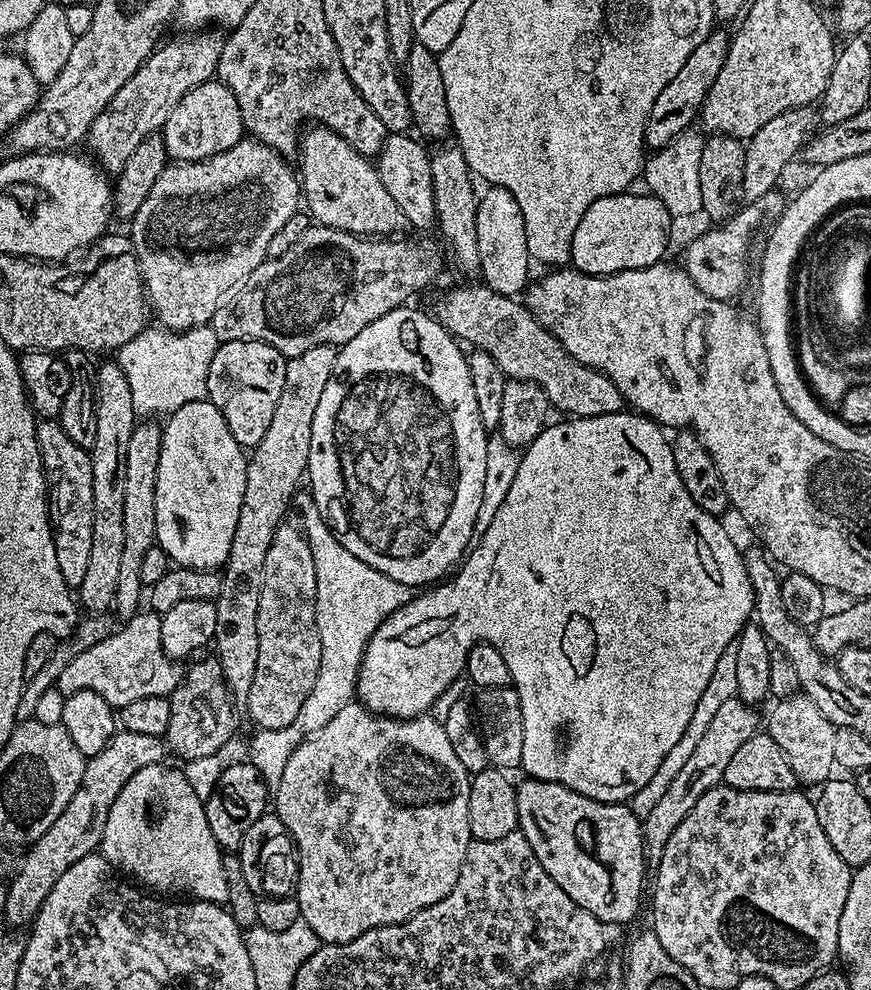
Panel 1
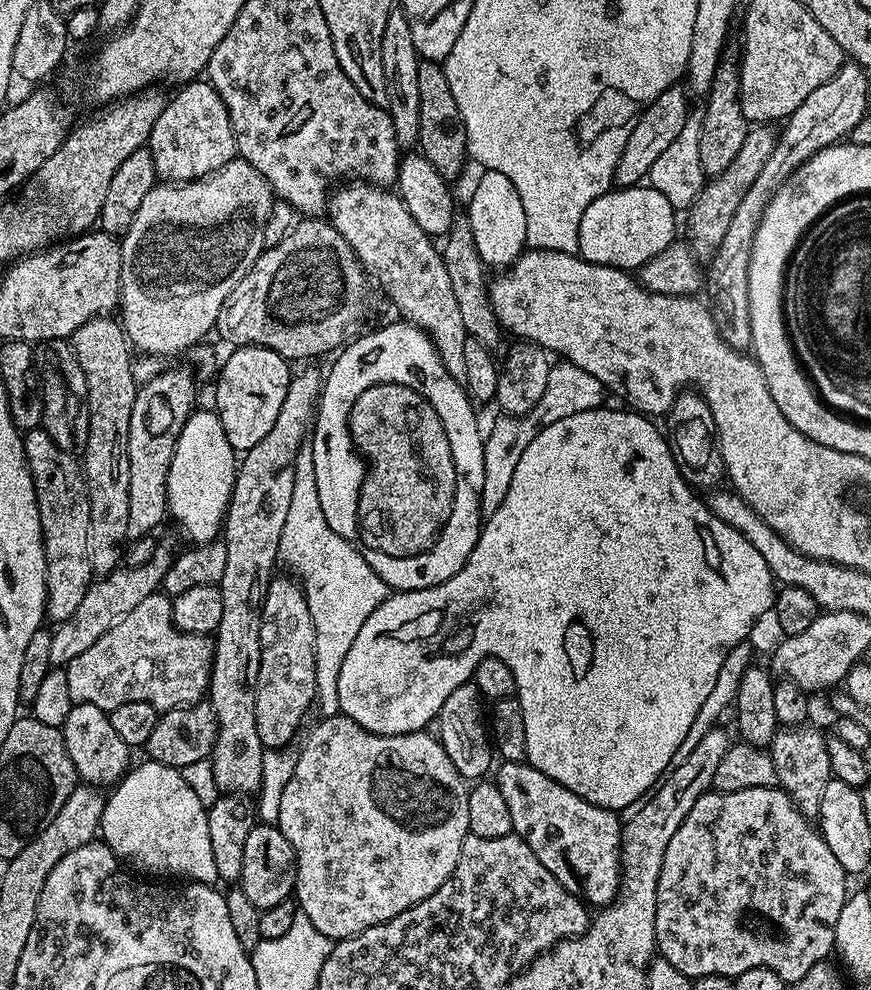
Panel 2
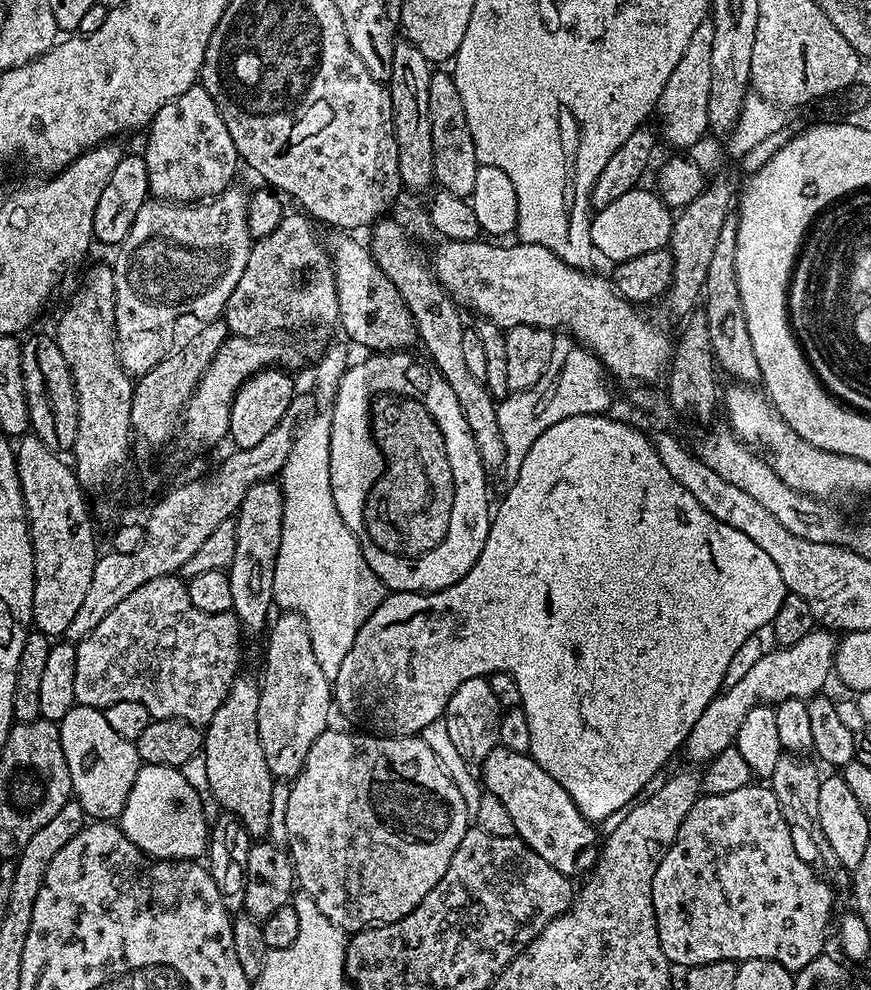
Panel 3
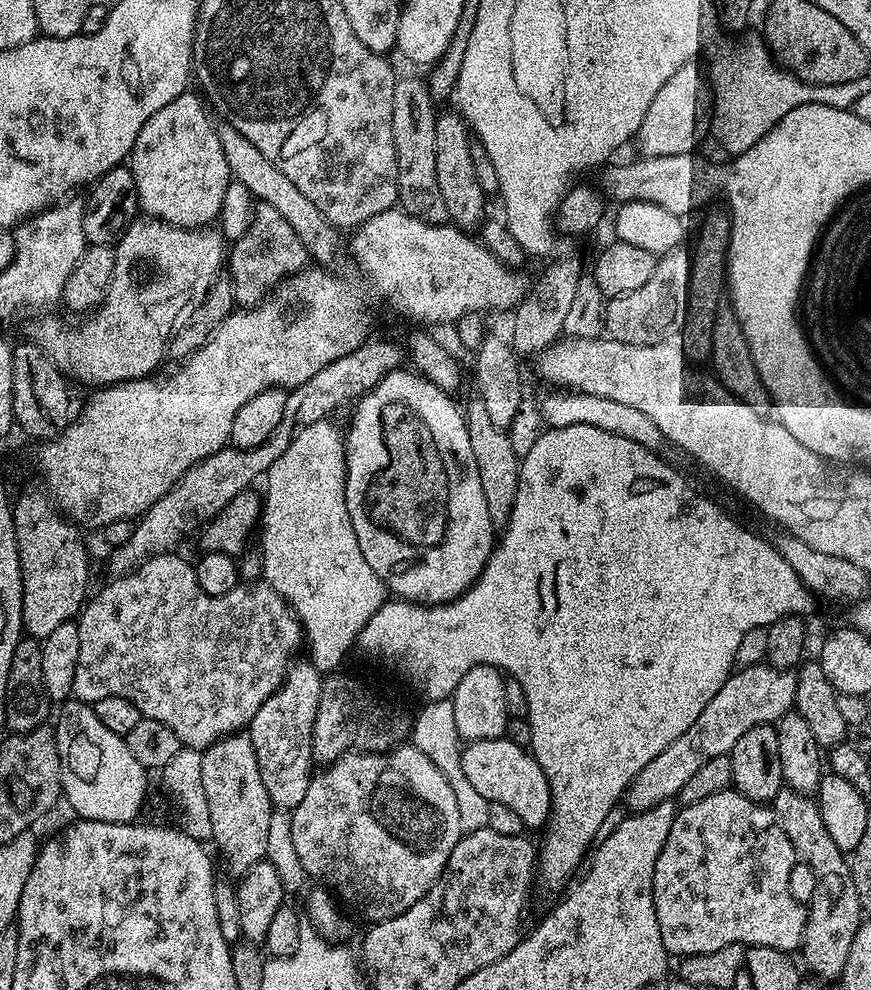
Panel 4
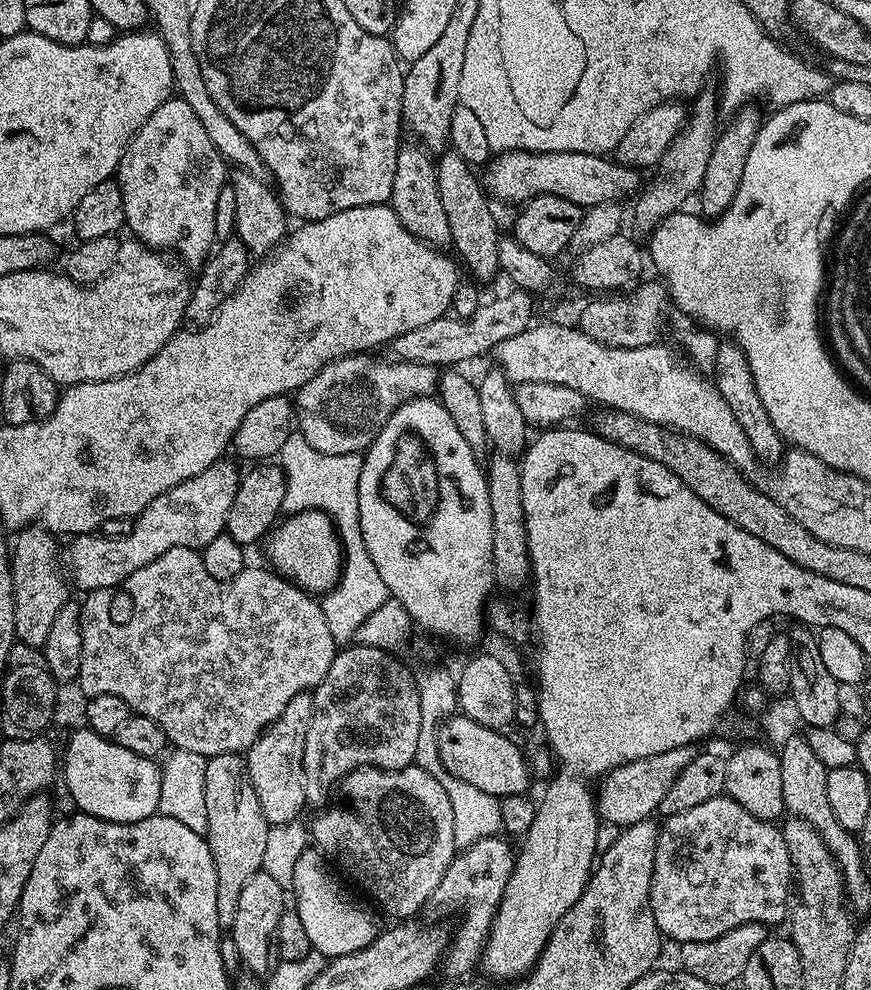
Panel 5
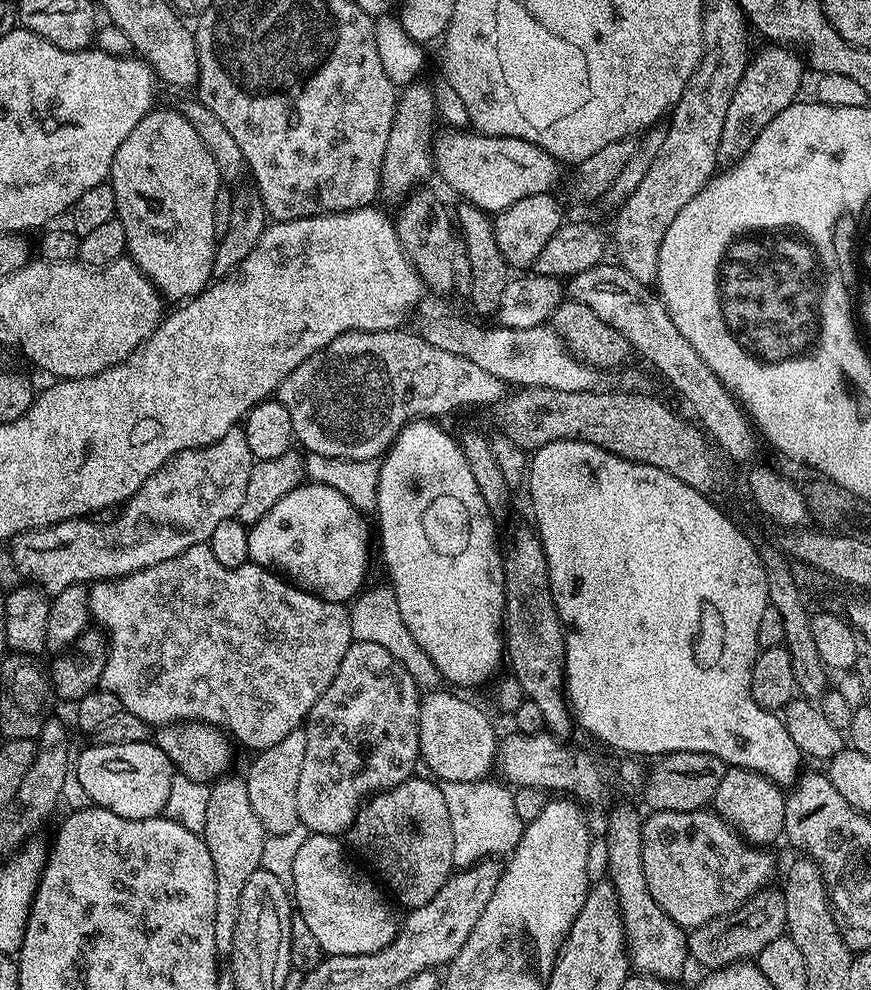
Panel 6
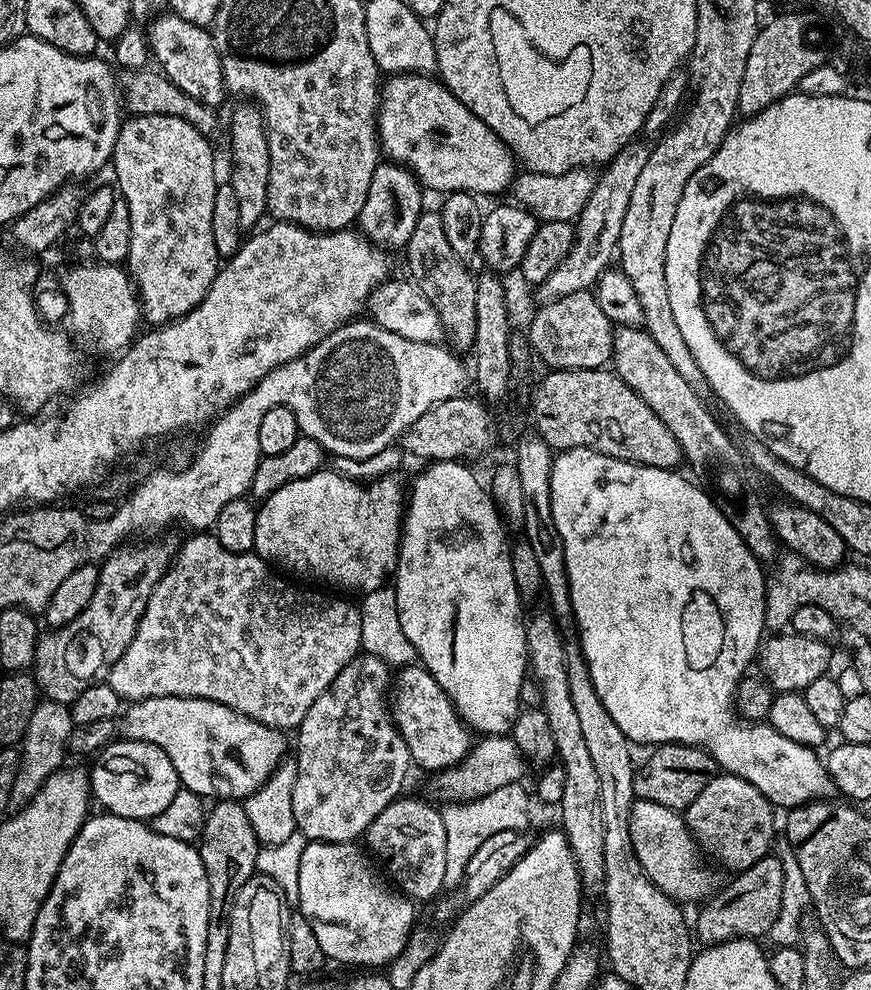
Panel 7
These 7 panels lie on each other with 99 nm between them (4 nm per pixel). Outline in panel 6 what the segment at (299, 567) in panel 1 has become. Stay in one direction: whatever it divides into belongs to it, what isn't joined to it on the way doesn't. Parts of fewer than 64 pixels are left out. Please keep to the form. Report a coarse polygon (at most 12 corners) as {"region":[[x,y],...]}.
{"region":[[306,734],[263,749],[246,776],[269,837],[300,823],[298,774]]}

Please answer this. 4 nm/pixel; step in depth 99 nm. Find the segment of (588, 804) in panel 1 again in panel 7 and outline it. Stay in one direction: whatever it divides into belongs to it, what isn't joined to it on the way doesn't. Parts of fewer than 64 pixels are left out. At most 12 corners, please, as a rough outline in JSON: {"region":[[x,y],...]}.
{"region":[[419,663],[390,704],[412,755],[435,774],[474,743],[448,693]]}

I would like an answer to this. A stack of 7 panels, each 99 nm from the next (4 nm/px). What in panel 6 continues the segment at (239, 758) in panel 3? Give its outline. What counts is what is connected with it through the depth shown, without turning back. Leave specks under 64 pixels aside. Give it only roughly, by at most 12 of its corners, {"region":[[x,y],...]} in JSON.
{"region":[[247,783],[209,787],[202,833],[218,886],[214,946],[228,954],[266,833]]}

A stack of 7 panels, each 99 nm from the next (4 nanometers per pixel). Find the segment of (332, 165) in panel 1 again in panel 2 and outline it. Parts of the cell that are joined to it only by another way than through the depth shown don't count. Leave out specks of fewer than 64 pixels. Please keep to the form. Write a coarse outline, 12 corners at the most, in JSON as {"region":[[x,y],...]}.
{"region":[[395,191],[326,204],[364,271],[455,380],[469,333],[441,249]]}

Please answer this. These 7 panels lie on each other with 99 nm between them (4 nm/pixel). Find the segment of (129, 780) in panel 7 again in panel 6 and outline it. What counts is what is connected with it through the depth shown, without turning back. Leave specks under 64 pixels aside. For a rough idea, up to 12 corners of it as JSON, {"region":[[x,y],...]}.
{"region":[[147,740],[90,746],[74,776],[131,820],[163,813],[176,768]]}

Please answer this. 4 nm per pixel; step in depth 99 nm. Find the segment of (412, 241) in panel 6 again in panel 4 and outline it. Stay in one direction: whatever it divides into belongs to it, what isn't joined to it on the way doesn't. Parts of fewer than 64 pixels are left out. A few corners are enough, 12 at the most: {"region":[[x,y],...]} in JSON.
{"region":[[427,83],[394,86],[398,204],[448,220],[434,167],[437,105]]}

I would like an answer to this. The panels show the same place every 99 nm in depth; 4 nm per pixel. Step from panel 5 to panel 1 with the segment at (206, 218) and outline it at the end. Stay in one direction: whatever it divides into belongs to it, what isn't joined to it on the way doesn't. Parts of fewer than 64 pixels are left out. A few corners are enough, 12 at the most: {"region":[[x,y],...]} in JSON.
{"region":[[219,78],[186,94],[162,135],[172,162],[205,160],[246,136]]}

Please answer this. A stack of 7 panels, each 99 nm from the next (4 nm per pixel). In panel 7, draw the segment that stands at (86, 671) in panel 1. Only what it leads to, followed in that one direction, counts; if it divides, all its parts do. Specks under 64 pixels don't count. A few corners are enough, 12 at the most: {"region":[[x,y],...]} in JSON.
{"region":[[192,534],[107,684],[299,729],[360,609]]}

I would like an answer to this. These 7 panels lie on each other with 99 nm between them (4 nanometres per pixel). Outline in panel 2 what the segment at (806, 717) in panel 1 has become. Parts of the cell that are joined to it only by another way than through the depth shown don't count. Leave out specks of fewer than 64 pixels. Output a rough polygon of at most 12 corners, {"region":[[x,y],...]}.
{"region":[[784,726],[770,751],[776,784],[807,820],[834,779],[825,733]]}

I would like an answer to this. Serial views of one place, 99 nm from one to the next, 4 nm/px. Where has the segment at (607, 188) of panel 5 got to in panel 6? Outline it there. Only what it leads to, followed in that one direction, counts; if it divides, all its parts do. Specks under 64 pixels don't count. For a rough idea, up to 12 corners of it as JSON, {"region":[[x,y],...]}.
{"region":[[479,130],[434,140],[434,168],[495,214],[551,193],[561,161]]}

